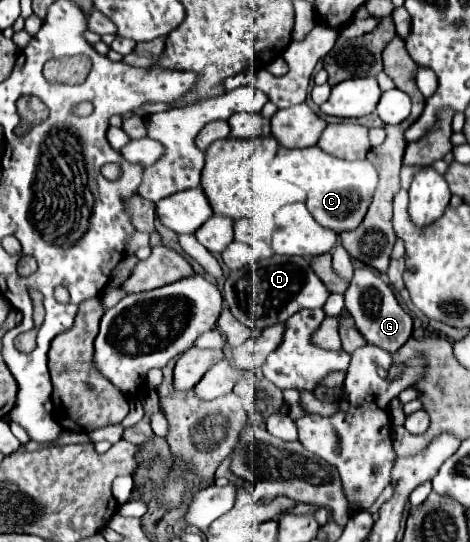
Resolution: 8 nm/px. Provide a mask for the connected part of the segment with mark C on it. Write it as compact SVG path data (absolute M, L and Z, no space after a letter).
M280 147L270 163L270 171L280 179L286 179L304 189L308 195L306 207L312 213L312 217L318 219L320 225L330 227L336 233L352 231L362 223L378 183L378 173L366 159L344 161L324 153L320 147L308 147L308 149Z

